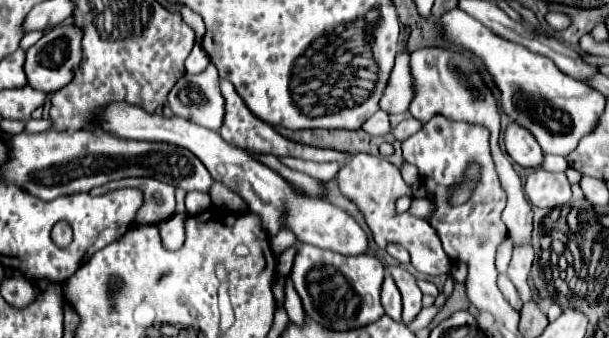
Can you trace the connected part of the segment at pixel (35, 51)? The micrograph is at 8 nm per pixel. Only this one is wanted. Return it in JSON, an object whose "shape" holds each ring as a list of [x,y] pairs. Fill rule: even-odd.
{"shape":[[[63,24],[51,30],[45,30],[41,40],[27,50],[27,56],[25,56],[27,84],[45,94],[53,94],[73,80],[73,74],[79,68],[79,62],[81,62],[81,30],[77,26]]]}

